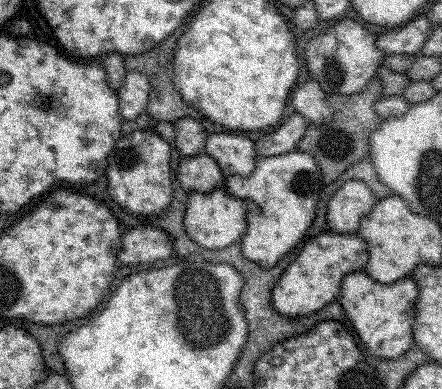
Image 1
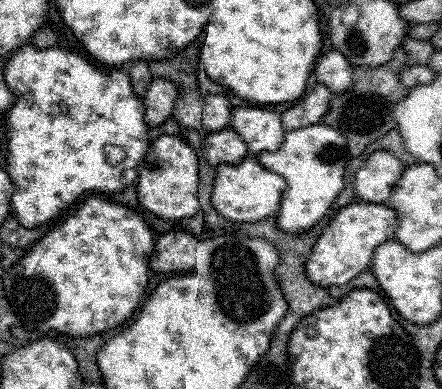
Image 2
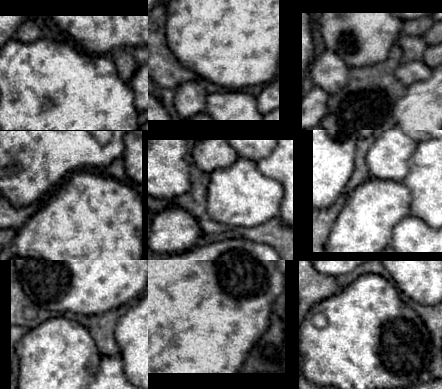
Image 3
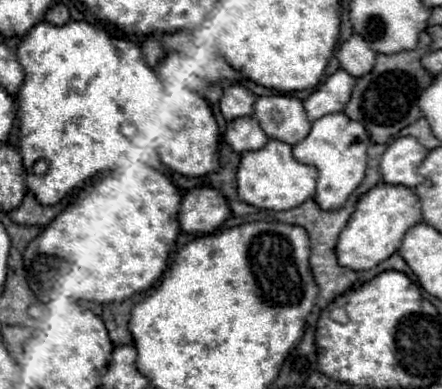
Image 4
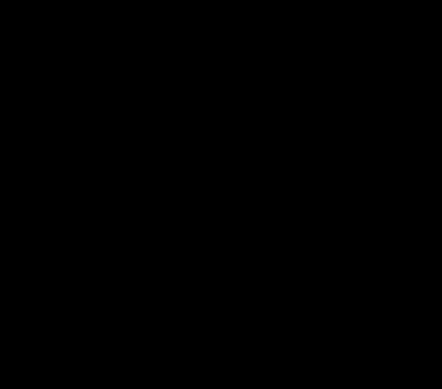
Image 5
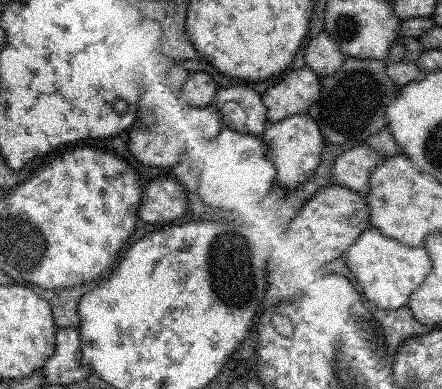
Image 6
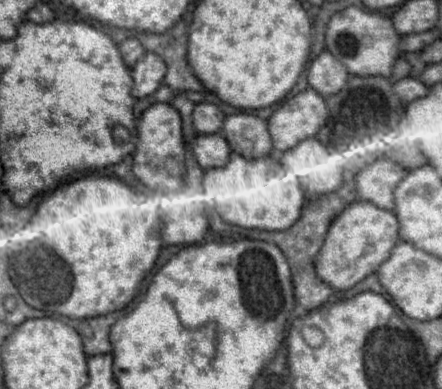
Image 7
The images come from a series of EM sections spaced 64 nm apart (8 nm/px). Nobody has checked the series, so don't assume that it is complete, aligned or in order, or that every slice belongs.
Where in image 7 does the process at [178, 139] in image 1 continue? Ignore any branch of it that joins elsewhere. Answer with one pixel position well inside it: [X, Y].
[207, 118]

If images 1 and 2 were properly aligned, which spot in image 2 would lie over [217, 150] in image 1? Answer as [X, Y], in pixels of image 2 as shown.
[244, 126]

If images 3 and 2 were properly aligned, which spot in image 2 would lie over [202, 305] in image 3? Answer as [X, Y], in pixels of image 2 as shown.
[205, 323]

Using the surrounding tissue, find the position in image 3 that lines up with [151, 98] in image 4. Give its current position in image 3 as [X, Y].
[123, 108]

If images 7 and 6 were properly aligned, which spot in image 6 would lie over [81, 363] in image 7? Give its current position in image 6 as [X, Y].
[49, 332]

